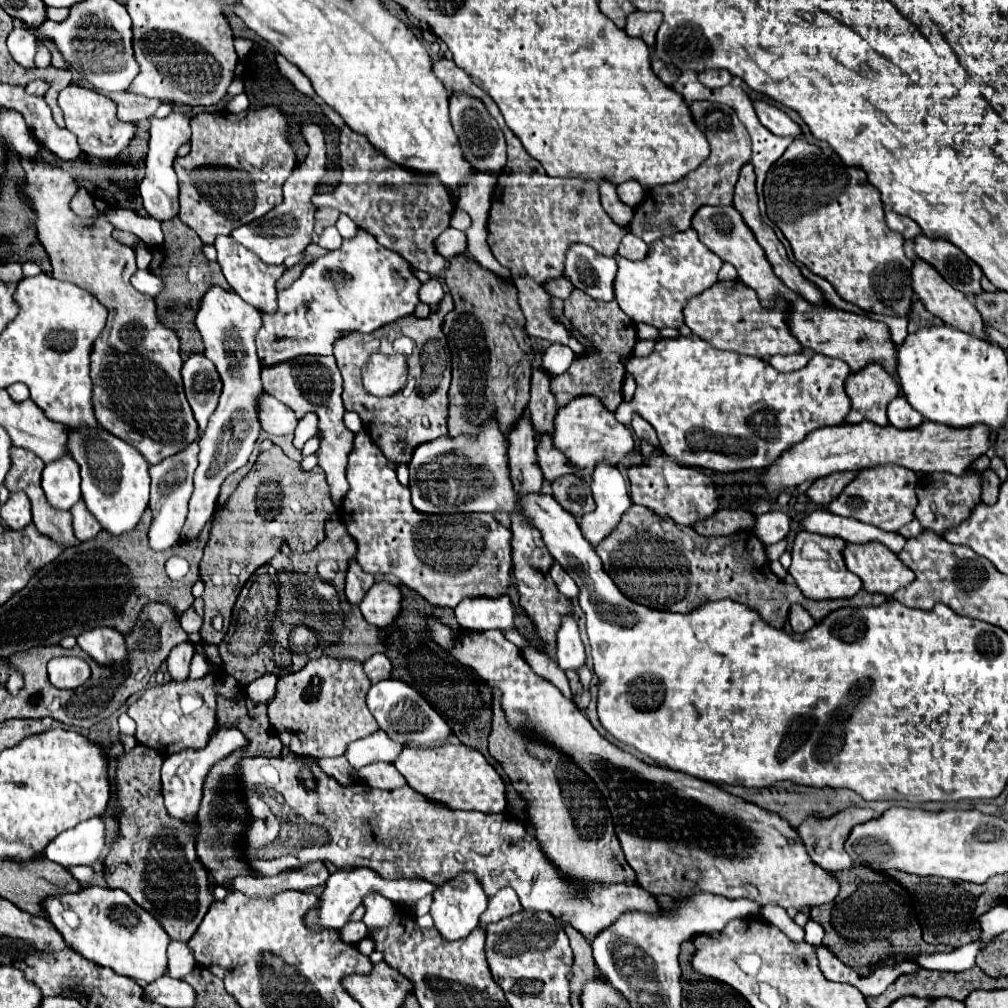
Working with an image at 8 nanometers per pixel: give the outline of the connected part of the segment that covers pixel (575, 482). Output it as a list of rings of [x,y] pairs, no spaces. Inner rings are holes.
[[[562,475],[556,481],[552,481],[552,491],[554,499],[574,517],[582,517],[596,509],[590,485],[582,477]]]

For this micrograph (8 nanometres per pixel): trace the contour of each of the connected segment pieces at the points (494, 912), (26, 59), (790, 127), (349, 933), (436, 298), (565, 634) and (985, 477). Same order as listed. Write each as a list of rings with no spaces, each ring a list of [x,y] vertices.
[[[512,887],[500,889],[494,897],[488,901],[488,909],[480,915],[480,925],[486,927],[488,923],[496,923],[504,917],[510,917],[512,913],[518,913],[522,909],[520,899],[516,897],[516,891]]]
[[[14,27],[9,33],[9,49],[12,59],[24,69],[36,69],[34,55],[36,55],[36,39],[28,29]]]
[[[754,101],[754,111],[760,119],[760,123],[770,129],[774,135],[782,137],[802,137],[800,127],[778,107],[766,103],[766,101]]]
[[[356,921],[356,923],[346,923],[342,929],[340,929],[340,939],[344,943],[358,943],[360,939],[368,937],[368,929],[362,921]]]
[[[430,279],[426,283],[422,283],[422,287],[418,291],[420,301],[426,303],[426,305],[430,305],[432,309],[440,303],[442,295],[444,295],[444,289],[438,279]]]
[[[570,615],[562,617],[560,627],[556,631],[556,661],[562,671],[566,669],[578,671],[586,661],[576,619]]]
[[[986,469],[982,473],[982,501],[986,505],[996,503],[998,499],[998,489],[1000,489],[1000,479],[992,469]]]

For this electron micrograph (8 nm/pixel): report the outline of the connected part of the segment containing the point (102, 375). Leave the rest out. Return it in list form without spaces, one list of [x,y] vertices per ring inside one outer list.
[[[22,161],[24,179],[20,185],[20,199],[36,211],[36,237],[46,249],[52,263],[52,277],[60,281],[74,283],[104,303],[108,307],[108,321],[104,331],[94,341],[94,349],[90,355],[90,379],[92,379],[92,407],[96,421],[110,431],[112,435],[134,445],[150,465],[156,465],[164,457],[178,453],[184,445],[190,445],[196,439],[198,427],[192,417],[192,409],[186,401],[182,389],[182,357],[180,357],[180,341],[178,335],[160,323],[156,315],[156,303],[152,295],[144,295],[130,285],[130,277],[136,273],[134,249],[118,243],[112,237],[112,223],[104,219],[106,211],[98,211],[96,217],[82,219],[70,209],[72,197],[78,193],[78,183],[64,169],[52,167],[42,161]]]

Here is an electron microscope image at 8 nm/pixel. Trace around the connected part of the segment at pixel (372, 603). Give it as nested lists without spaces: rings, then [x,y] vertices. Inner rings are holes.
[[[378,579],[378,581],[374,581],[374,585],[366,593],[366,597],[362,599],[360,611],[370,625],[374,625],[378,629],[386,629],[392,625],[400,613],[401,601],[402,591],[398,585],[386,581],[386,579]]]

